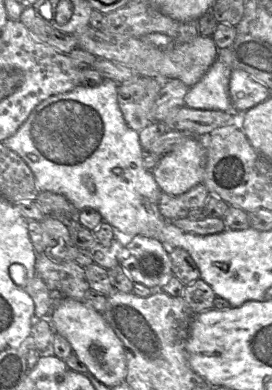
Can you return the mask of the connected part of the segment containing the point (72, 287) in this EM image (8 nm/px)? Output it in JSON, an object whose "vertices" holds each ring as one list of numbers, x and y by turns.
{"vertices":[[39,253,36,259,36,272,54,297,67,297,83,301,90,285,84,267,75,261,56,263,46,254]]}

